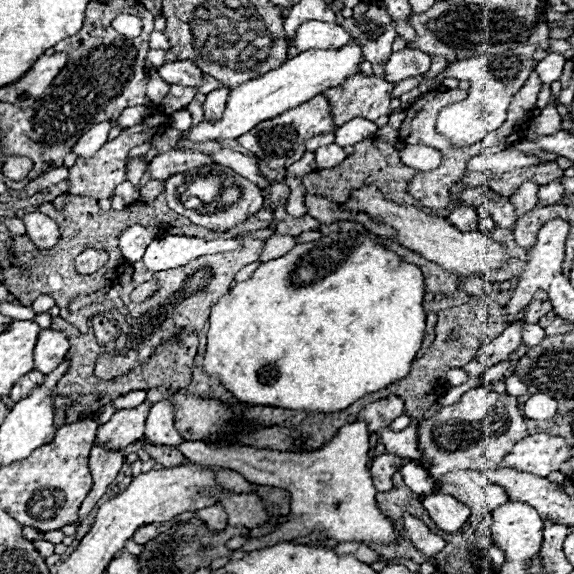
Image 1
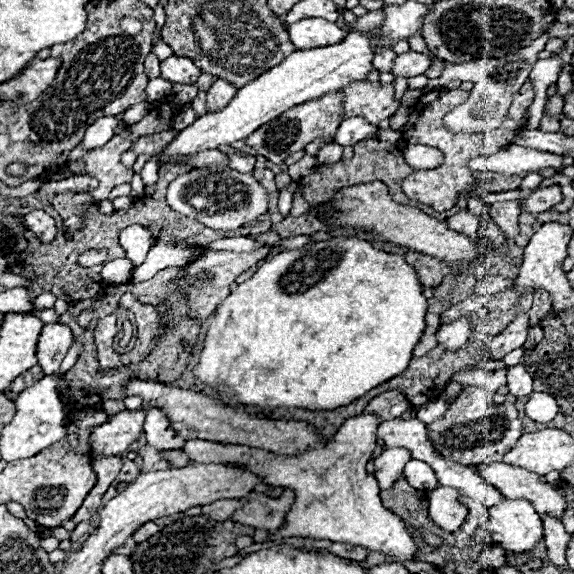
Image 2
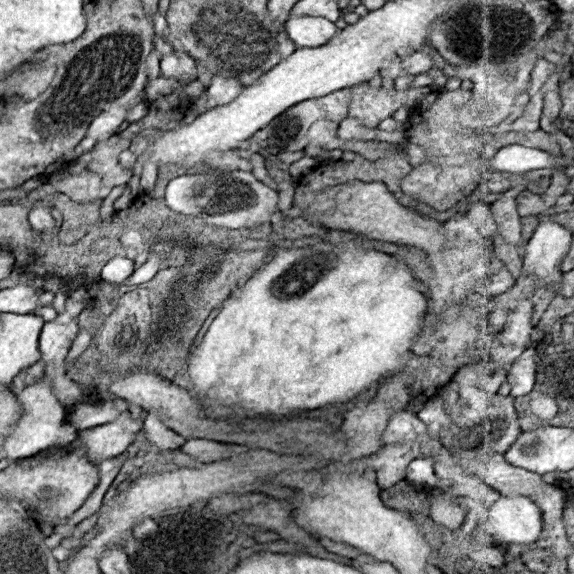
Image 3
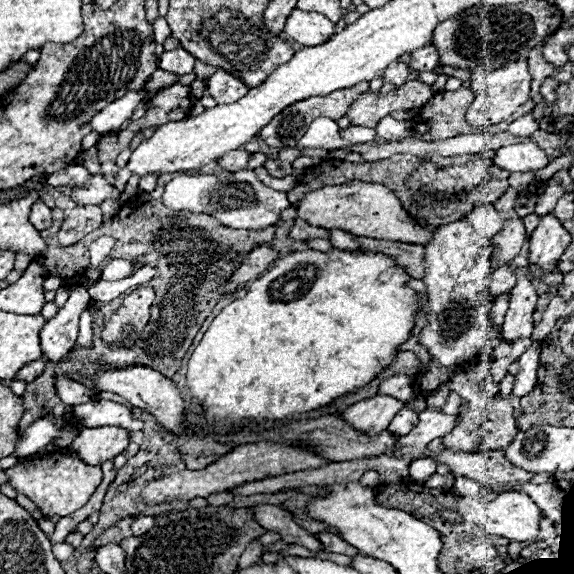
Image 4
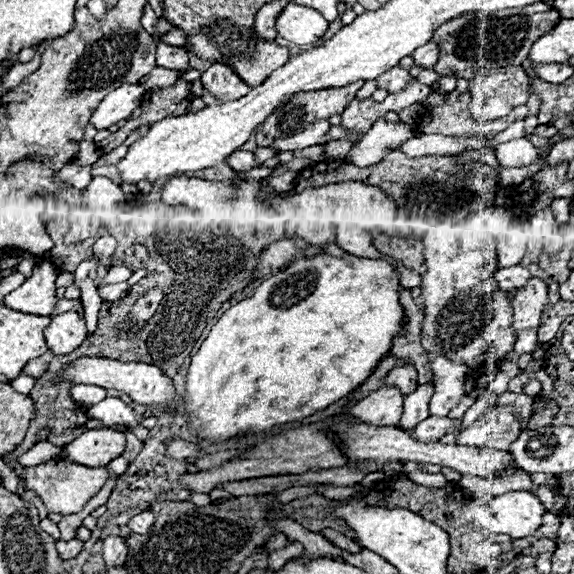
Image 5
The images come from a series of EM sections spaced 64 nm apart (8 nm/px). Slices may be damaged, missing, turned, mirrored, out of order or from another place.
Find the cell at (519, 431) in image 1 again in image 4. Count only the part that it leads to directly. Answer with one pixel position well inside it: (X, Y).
(485, 423)

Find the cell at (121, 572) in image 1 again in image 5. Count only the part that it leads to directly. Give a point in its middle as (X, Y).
(115, 552)

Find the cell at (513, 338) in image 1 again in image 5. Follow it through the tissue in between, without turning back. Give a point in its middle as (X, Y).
(528, 302)

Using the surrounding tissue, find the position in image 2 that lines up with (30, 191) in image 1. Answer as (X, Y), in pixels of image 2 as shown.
(30, 191)

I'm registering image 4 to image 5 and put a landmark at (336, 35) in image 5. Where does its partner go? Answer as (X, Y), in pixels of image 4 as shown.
(340, 35)

